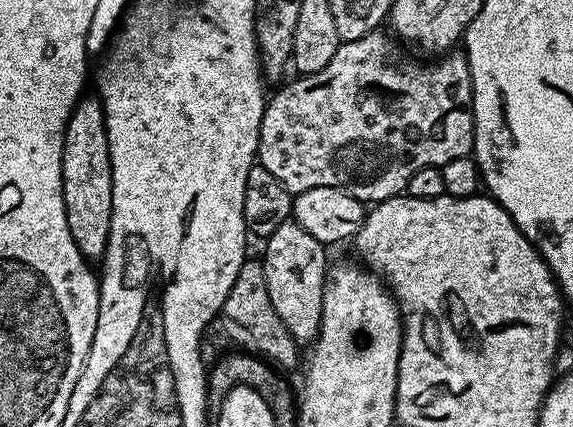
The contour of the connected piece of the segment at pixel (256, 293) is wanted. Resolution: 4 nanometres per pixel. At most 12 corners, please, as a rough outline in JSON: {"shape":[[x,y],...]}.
{"shape":[[245,259],[222,309],[232,332],[277,369],[299,365],[270,306],[259,259]]}

